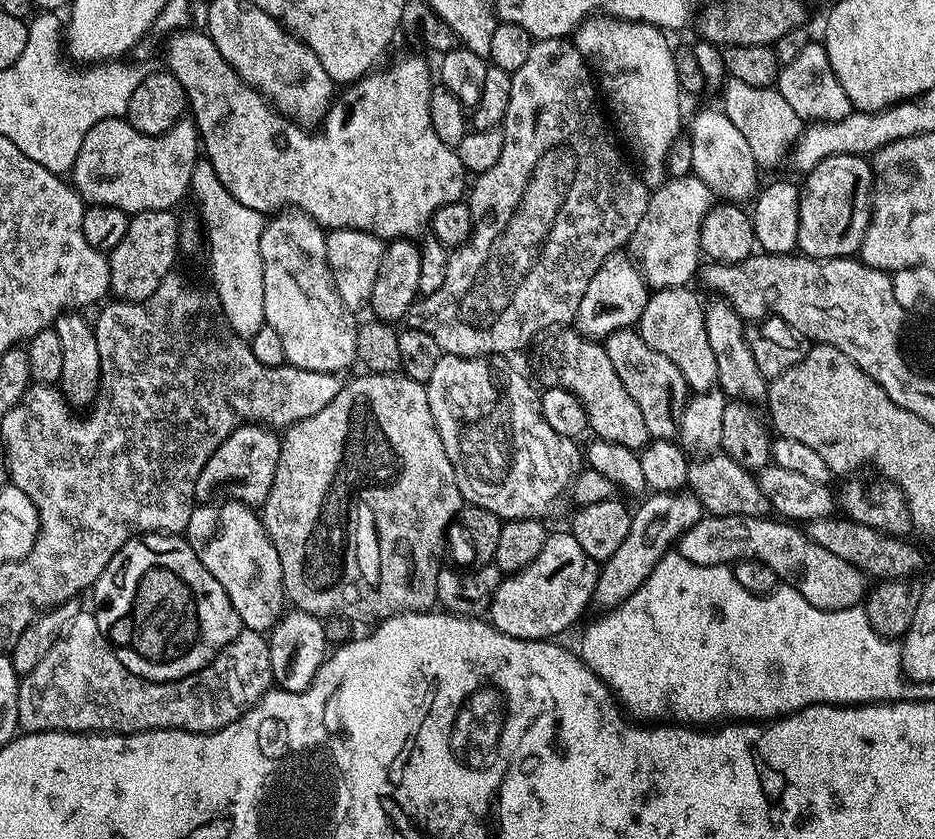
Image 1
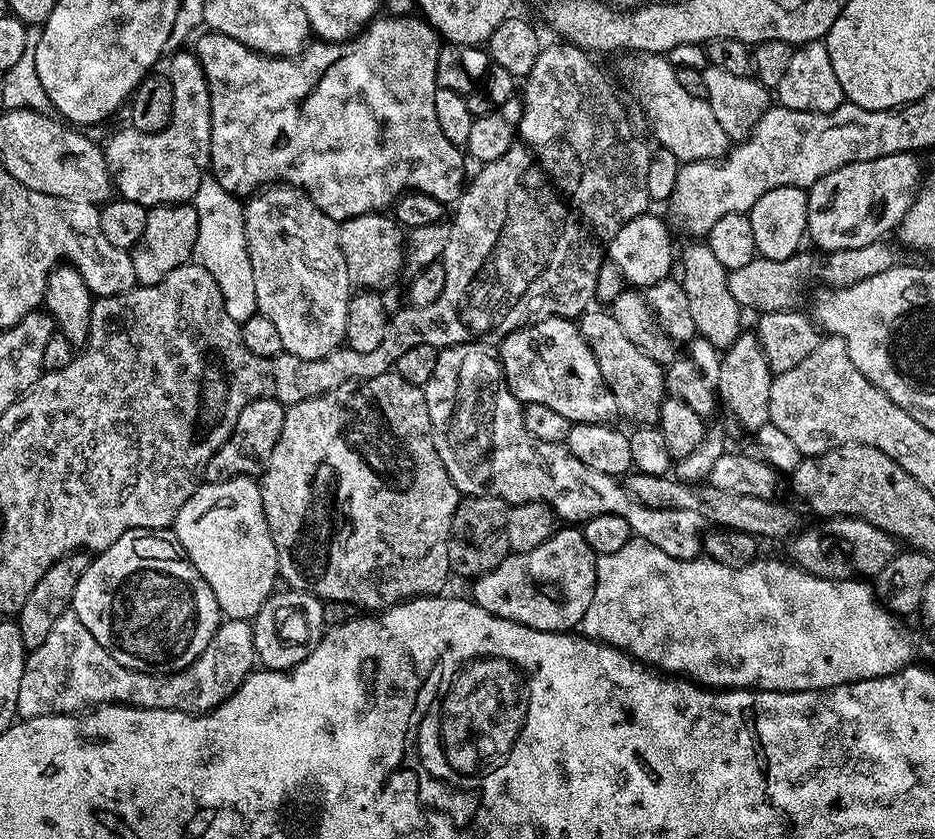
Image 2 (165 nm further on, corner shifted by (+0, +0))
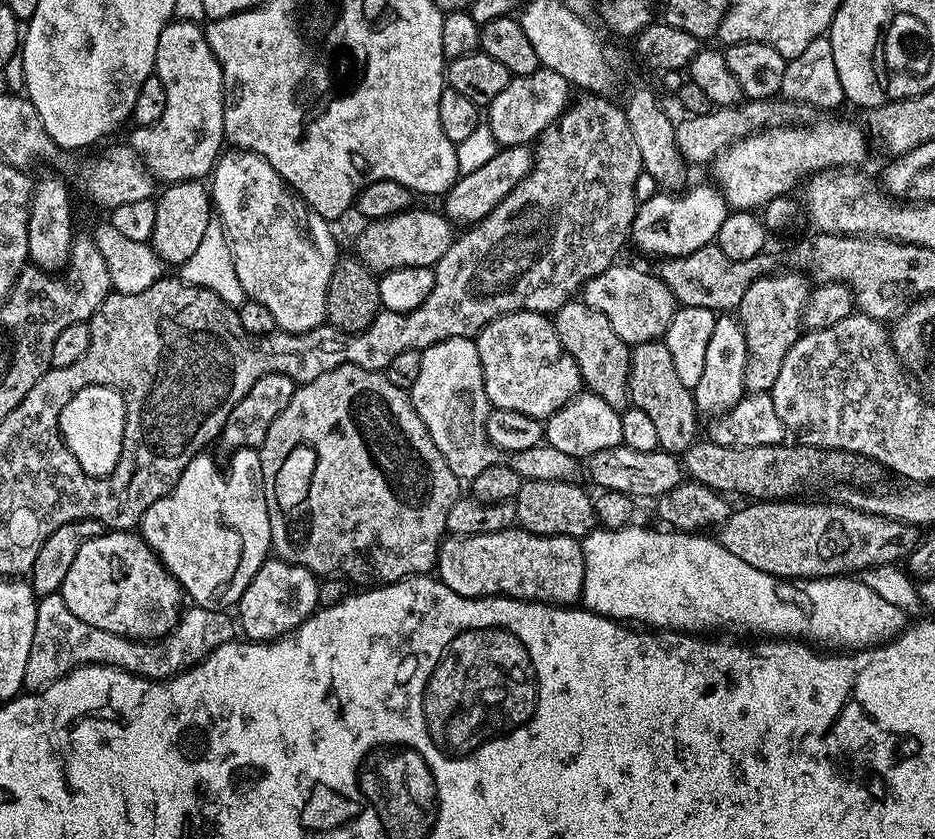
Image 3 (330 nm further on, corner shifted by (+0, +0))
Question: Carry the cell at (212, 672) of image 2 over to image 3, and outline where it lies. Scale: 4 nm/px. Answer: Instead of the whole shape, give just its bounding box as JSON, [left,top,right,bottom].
[24,594,237,690]

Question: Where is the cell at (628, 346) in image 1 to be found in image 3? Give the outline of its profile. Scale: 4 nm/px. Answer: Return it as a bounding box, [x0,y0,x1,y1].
[554,298,632,410]

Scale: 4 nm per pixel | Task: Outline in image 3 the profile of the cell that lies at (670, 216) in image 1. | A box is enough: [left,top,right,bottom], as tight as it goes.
[711,124,869,209]

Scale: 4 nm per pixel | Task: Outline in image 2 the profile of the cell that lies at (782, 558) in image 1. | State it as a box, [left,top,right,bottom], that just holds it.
[423,343,708,560]

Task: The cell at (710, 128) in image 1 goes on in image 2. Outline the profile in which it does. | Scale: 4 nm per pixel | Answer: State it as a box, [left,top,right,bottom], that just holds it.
[628,54,730,160]

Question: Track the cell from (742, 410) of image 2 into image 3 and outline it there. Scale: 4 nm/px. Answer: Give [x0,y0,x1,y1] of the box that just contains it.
[738,270,810,394]

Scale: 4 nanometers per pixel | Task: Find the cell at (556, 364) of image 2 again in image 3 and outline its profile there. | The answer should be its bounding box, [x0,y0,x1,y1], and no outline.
[475,312,582,422]

